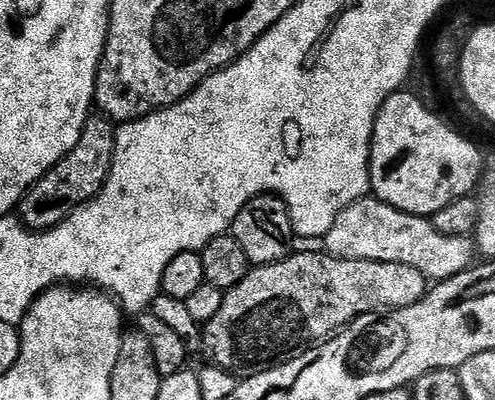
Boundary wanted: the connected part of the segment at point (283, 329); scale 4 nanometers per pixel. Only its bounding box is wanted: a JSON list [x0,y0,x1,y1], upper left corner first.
[202,250,430,374]

